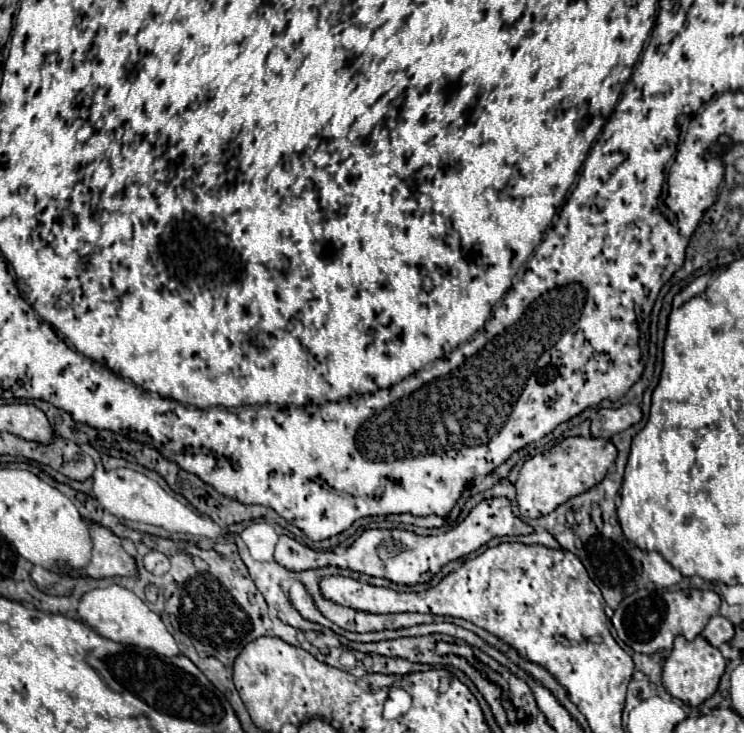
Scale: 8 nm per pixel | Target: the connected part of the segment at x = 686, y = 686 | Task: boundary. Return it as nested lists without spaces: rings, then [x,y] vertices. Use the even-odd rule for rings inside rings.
[[[683,635],[675,637],[671,653],[665,657],[663,665],[663,687],[683,703],[695,707],[701,705],[707,697],[711,697],[719,685],[719,679],[725,671],[725,657],[717,647],[713,647],[705,637],[697,637],[693,641],[687,641]]]

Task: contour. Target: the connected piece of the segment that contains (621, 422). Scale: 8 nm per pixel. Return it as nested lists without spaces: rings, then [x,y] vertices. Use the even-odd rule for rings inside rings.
[[[633,403],[621,405],[617,409],[599,409],[599,415],[601,415],[603,429],[609,431],[609,433],[625,431],[627,427],[641,421],[641,409]]]

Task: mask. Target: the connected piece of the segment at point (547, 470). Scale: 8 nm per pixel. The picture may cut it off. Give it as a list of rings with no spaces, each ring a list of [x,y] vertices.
[[[567,437],[553,445],[549,451],[537,453],[523,463],[517,477],[517,503],[521,515],[541,517],[551,513],[557,505],[597,485],[607,469],[615,463],[617,449],[609,439],[603,437]]]

